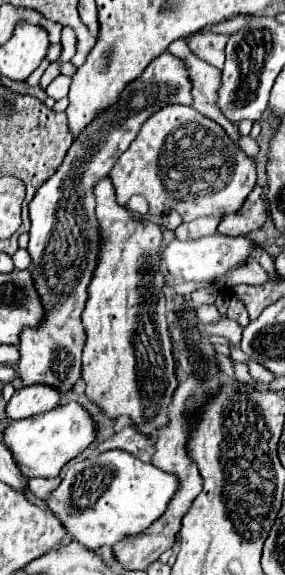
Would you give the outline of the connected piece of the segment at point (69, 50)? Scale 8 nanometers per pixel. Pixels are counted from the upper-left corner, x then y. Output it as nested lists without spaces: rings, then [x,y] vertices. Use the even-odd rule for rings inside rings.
[[[65,27],[61,33],[61,45],[63,45],[63,53],[59,61],[71,61],[75,51],[77,51],[77,37],[75,31],[71,27]]]

